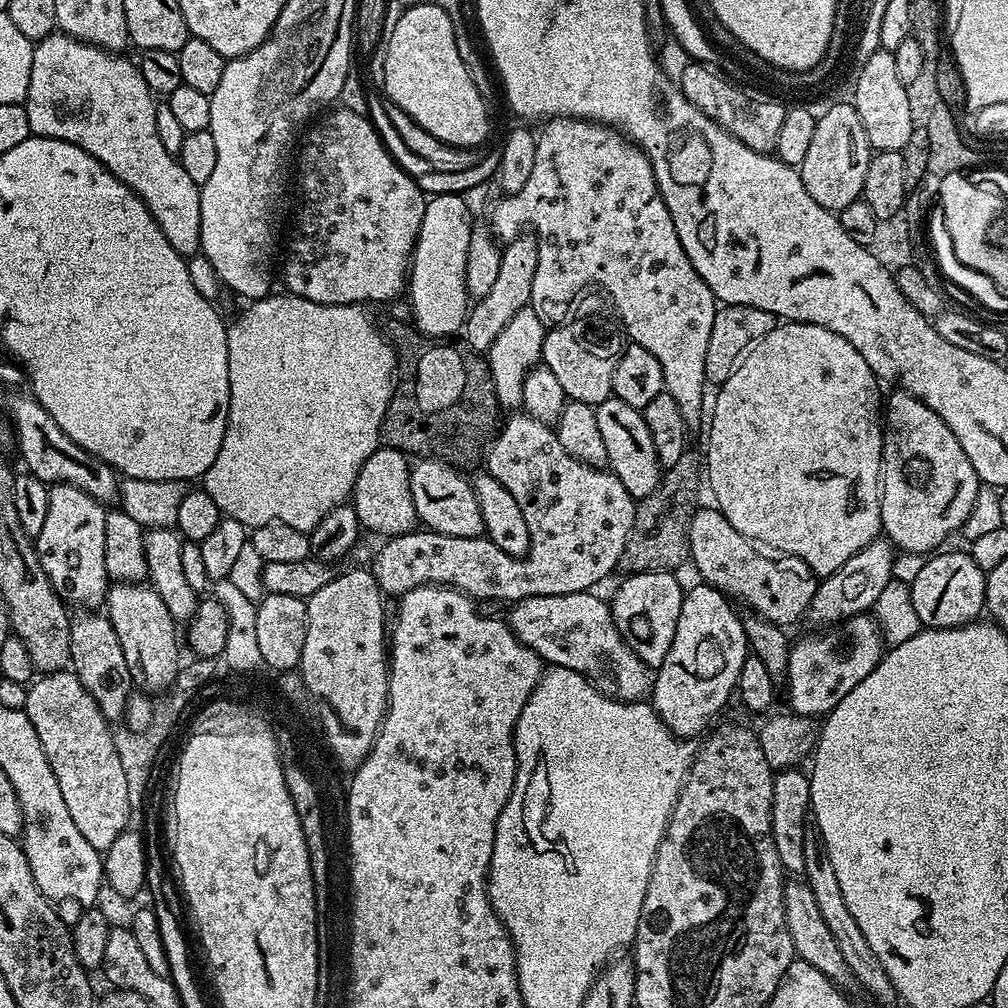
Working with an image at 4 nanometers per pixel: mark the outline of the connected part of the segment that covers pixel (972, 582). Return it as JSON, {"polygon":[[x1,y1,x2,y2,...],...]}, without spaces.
{"polygon":[[937,551,910,580,914,610,924,628,961,628,963,624,973,623,979,612,985,611,986,594,985,572,981,570,967,552]]}

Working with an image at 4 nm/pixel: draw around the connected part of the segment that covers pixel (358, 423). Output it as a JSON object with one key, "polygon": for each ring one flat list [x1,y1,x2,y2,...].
{"polygon":[[269,294,261,300,249,303,244,317,228,328,228,369,230,370,230,406,226,434,222,438,222,446,218,450,218,458,214,458,214,466,206,470,202,477,202,487,220,508,227,519,242,522,251,530,269,524,275,520,286,522,286,526,294,526,294,530,310,533,322,522,326,514,335,507,343,505,351,497,352,488,358,478,358,470,362,470,362,462,370,458,372,451,381,443,380,427,392,401,394,373,398,368,398,352,395,347,372,325,372,320,359,304,315,304,301,296]]}

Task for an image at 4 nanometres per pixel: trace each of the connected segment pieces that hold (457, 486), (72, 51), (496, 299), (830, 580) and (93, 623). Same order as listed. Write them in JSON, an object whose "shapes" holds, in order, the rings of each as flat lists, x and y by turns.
{"shapes":[[[420,458,411,465,410,498,414,502,416,519,427,531,446,534,454,538,474,538,484,530,482,510,478,510,478,498,471,483,459,476,457,469,441,460]],[[59,30,35,41,34,45,29,92,23,100,31,135,65,140,98,158,98,162,102,162,102,166,106,166,106,170,110,170,114,178,118,178,126,186,130,186,130,190,139,194,174,250,178,250,185,258,197,255,200,252,202,226,200,185,188,177,186,170,182,170,179,159,162,146,155,125,158,100,146,86,146,78,142,78,139,67,133,61,131,64,126,58,127,55,110,52,106,48,95,48,92,44,83,44,81,40,67,36]],[[521,234,501,249,498,275,487,294,469,309,462,329,462,337,464,336,467,342,465,345,471,351,477,354,487,353,498,334,506,328,506,323,514,318,518,310,526,308,531,303,539,249,534,234]],[[887,538,871,540,850,562,846,562,834,574,823,577,817,583,816,593,810,602,806,613,806,620,812,626,831,626,841,624,852,616,863,616,869,610,875,609,878,594,886,590,886,586,894,579,892,572,892,552,894,545]],[[80,610,71,617,70,626,70,668,76,677,90,690,90,698,98,702,102,714,109,722,119,721,128,705,129,696,133,695,132,675,126,666,126,654,122,654,122,642,114,634,114,626,107,615,96,610]]]}

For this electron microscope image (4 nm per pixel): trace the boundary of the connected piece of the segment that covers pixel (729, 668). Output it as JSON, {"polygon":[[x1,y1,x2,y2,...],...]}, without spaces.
{"polygon":[[696,582,693,588,689,587,687,591,685,591,684,597,682,598,682,611,678,613,678,630,674,630,674,642,670,642,670,650,666,654,666,658,660,663,659,668,655,669,654,679,650,689,650,703,652,708,660,715,660,721,676,736,681,738,693,738,692,736,698,735,699,732,727,706,728,695,733,695,736,683,738,682,738,674,742,670,742,662,750,655,748,639,744,633,744,622,739,615,736,617,735,610,737,611,733,601,715,588,713,584]]}

